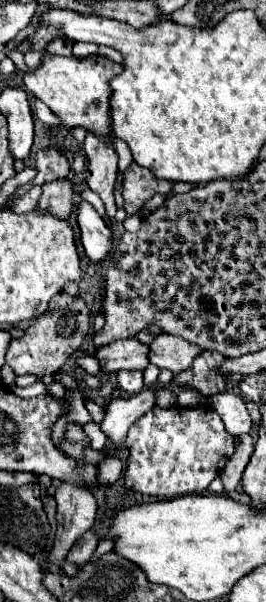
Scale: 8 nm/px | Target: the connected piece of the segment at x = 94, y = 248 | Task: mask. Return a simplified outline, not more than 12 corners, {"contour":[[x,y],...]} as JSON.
{"contour":[[80,202],[80,242],[100,262],[112,248],[112,232],[92,204]]}

